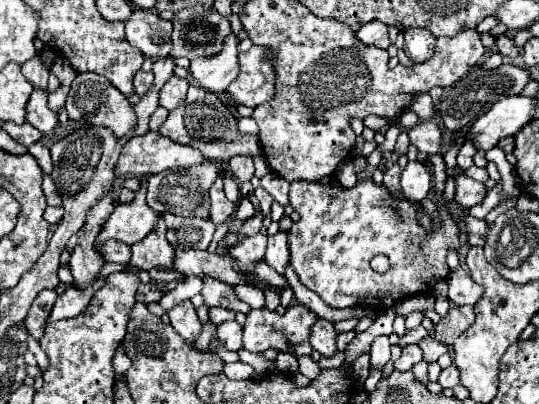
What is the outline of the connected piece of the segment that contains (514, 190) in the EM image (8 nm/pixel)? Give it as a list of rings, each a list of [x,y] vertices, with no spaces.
[[[496,146],[486,153],[486,159],[495,162],[501,180],[498,185],[488,191],[482,205],[476,205],[470,209],[470,215],[476,219],[484,219],[496,205],[500,205],[502,201],[508,201],[508,199],[516,199],[521,194],[519,179],[513,172],[514,167],[506,160],[505,152]]]

